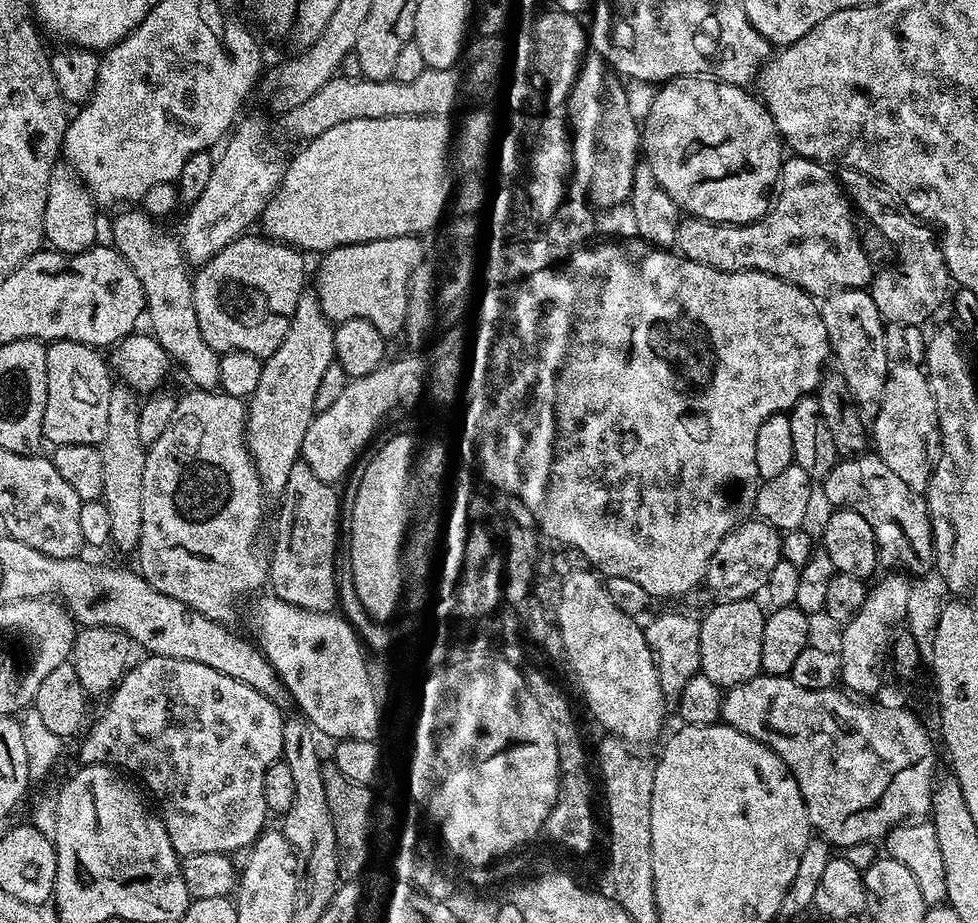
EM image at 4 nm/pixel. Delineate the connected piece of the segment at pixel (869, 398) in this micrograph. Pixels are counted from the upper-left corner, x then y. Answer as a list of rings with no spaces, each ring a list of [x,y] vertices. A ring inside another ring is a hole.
[[[841,290],[833,292],[823,301],[820,313],[826,322],[828,345],[839,375],[846,378],[846,386],[850,386],[850,394],[854,394],[854,402],[860,407],[865,421],[875,420],[882,394],[886,386],[890,361],[884,345],[885,320],[878,314],[878,306],[874,306],[874,298],[868,290]]]

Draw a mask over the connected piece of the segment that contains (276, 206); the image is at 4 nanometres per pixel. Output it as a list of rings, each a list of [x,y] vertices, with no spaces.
[[[472,110],[468,117],[457,126],[456,132],[452,129],[452,120],[442,116],[415,116],[414,118],[354,118],[350,122],[338,122],[338,126],[330,126],[330,130],[326,130],[326,134],[318,134],[318,138],[307,141],[303,145],[304,148],[292,161],[287,161],[284,169],[284,175],[280,177],[280,184],[276,188],[276,192],[270,198],[270,202],[264,207],[264,214],[262,217],[262,229],[263,235],[270,240],[279,240],[281,244],[289,244],[290,247],[299,250],[301,253],[309,254],[308,252],[317,252],[317,254],[323,254],[326,252],[333,252],[335,248],[341,248],[342,246],[350,246],[351,244],[362,244],[364,242],[374,242],[375,240],[385,240],[386,238],[402,238],[403,236],[413,236],[415,234],[421,234],[420,232],[428,232],[440,219],[444,216],[444,211],[447,208],[453,208],[456,214],[472,214],[475,208],[483,209],[486,201],[489,199],[490,191],[488,192],[488,159],[492,156],[492,151],[496,148],[496,124],[492,121],[492,116],[488,112],[476,112],[480,110]]]

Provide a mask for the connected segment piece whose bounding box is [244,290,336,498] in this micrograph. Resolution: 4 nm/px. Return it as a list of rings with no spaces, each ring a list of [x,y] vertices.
[[[306,290],[298,298],[298,306],[294,310],[294,318],[290,322],[290,330],[286,330],[286,338],[282,338],[282,346],[274,350],[274,354],[262,363],[262,378],[258,382],[258,390],[246,404],[244,422],[244,438],[248,453],[256,463],[260,475],[260,485],[269,497],[278,498],[284,493],[286,478],[290,478],[290,470],[301,459],[301,448],[306,430],[309,430],[312,419],[317,414],[314,406],[314,394],[318,394],[318,386],[322,383],[322,374],[336,359],[334,350],[334,328],[322,314],[322,306],[318,302],[315,291]]]

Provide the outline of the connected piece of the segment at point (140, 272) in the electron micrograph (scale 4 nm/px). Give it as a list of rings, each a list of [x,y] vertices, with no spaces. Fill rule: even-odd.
[[[132,206],[116,214],[112,220],[111,243],[128,261],[144,288],[146,320],[152,323],[151,335],[168,352],[175,365],[184,371],[193,389],[219,389],[221,353],[212,349],[206,338],[202,338],[202,330],[198,330],[198,314],[192,301],[193,277],[190,272],[188,276],[190,265],[184,258],[179,239],[175,235],[171,236],[161,221],[155,220],[139,207]]]

